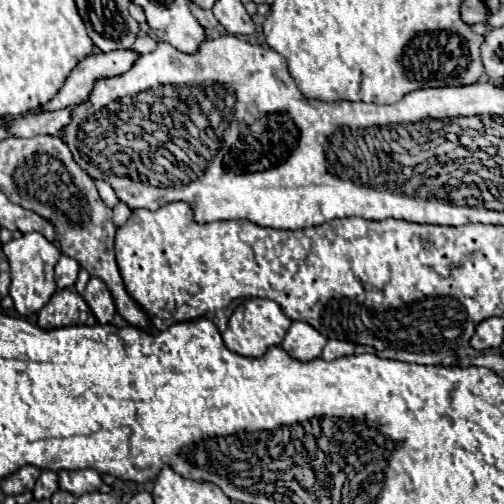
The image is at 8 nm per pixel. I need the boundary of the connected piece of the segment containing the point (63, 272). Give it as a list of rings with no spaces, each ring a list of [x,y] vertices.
[[[61,255],[59,263],[55,265],[55,279],[59,289],[69,289],[75,285],[79,273],[79,263],[67,255]]]

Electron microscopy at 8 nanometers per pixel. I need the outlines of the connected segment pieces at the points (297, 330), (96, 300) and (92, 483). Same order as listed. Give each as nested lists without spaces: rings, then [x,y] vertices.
[[[293,321],[293,325],[289,327],[281,347],[293,355],[295,359],[301,361],[309,361],[309,359],[317,359],[321,357],[321,351],[327,343],[327,337],[323,337],[317,329],[313,329],[309,323],[305,321]]]
[[[97,277],[89,279],[83,299],[87,301],[87,305],[91,307],[93,315],[97,317],[97,321],[101,325],[111,323],[111,319],[115,315],[115,303],[113,303],[113,297],[109,295],[109,289],[105,287],[105,283],[101,283],[101,279],[97,279]]]
[[[93,469],[59,471],[57,477],[59,477],[59,489],[65,489],[75,497],[81,497],[83,493],[89,493],[89,491],[97,491],[101,487],[101,477]]]

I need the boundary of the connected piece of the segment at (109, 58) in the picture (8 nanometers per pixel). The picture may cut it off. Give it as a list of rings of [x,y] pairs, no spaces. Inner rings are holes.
[[[129,49],[87,55],[83,61],[77,63],[77,67],[67,77],[65,85],[59,89],[59,93],[51,101],[47,101],[41,107],[41,111],[59,111],[59,109],[85,101],[97,79],[123,75],[125,71],[129,71],[129,67],[135,63],[135,59],[137,59],[137,53],[129,51]]]

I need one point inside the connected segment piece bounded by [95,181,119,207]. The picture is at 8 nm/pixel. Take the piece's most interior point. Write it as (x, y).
(106, 191)

